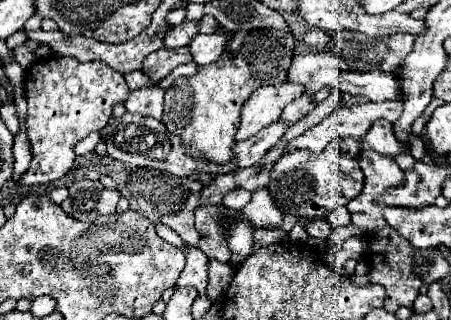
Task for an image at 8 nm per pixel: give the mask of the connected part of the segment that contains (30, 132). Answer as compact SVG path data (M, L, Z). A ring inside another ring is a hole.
M73 56L39 58L25 70L27 138L33 148L31 168L19 184L49 184L59 180L73 166L73 148L91 132L99 132L111 118L115 102L127 100L129 88L121 72L103 60L79 62Z

